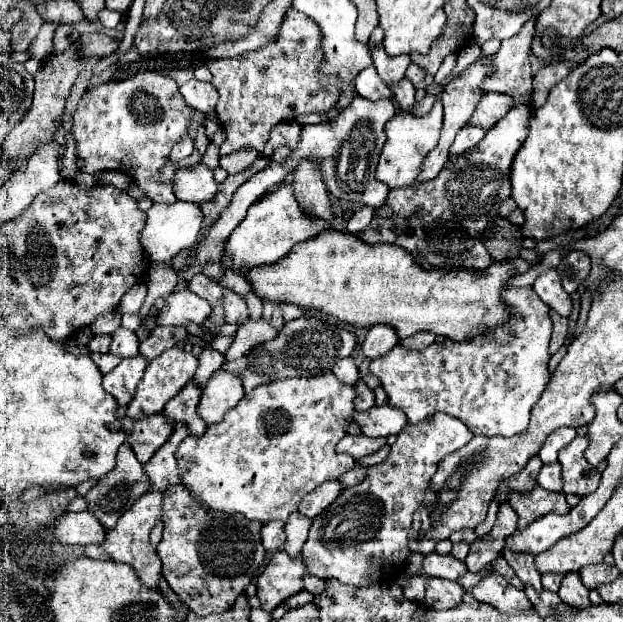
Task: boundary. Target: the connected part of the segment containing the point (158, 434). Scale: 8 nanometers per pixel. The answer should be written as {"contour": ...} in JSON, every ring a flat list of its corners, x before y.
{"contour":[[162,413,144,417,138,421,132,421,128,417,116,419,114,423,110,423,110,429,122,431,128,435,126,445,132,447,132,451,136,453,136,457,142,465,146,465,150,461,150,457,158,451,158,447,162,447,162,443,168,441,168,437,174,431,174,427,166,421,166,417]]}

